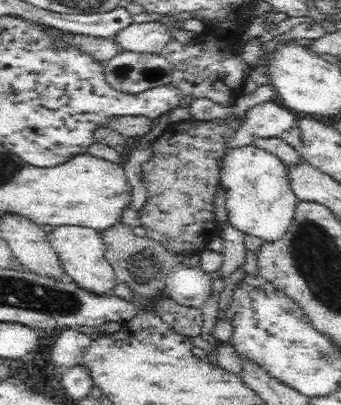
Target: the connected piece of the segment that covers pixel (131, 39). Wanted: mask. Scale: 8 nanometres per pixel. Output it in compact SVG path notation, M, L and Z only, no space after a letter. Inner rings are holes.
M160 21L130 23L125 29L122 29L115 37L115 41L121 44L122 50L128 52L156 53L158 54L167 42L174 39L170 34L173 27L183 28L183 21L176 22L175 25L168 26Z

